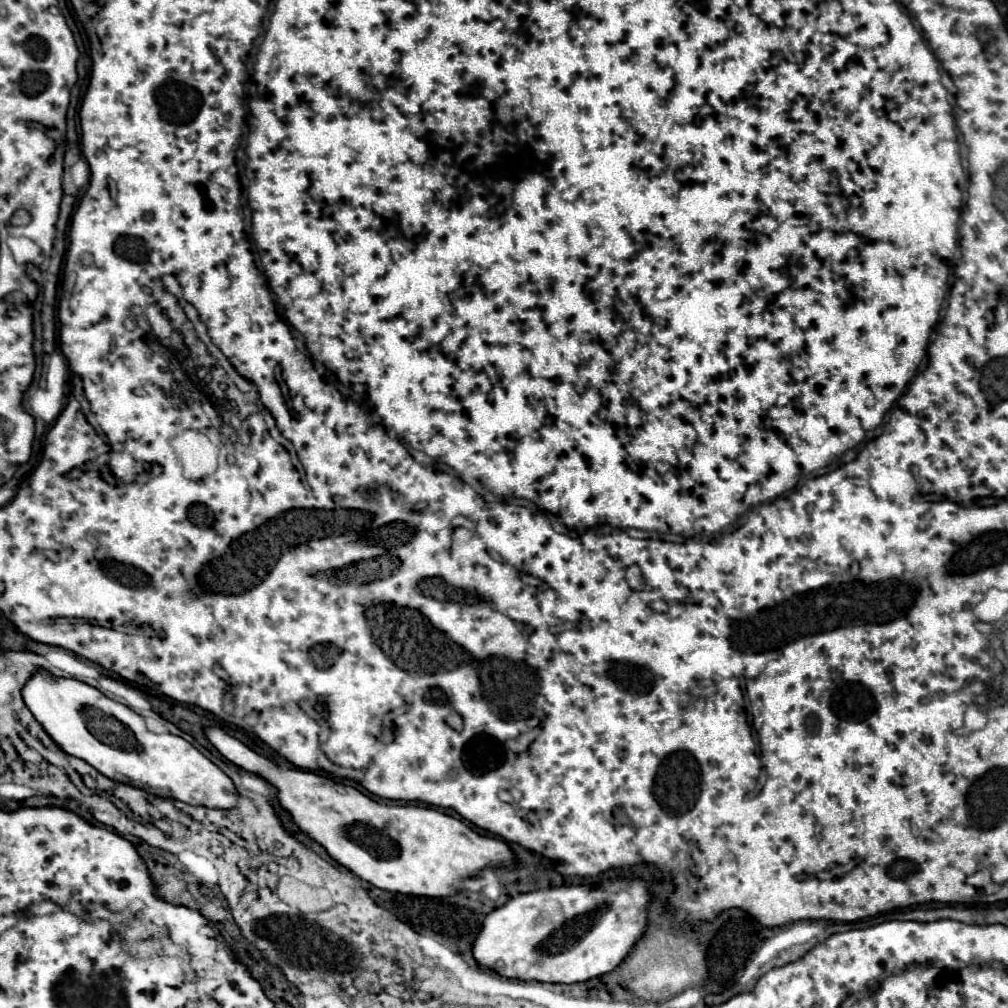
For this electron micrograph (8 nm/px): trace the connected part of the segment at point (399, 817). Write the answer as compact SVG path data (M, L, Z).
M206 727L204 735L230 763L260 775L276 787L280 807L290 813L300 833L320 843L334 861L378 889L404 895L446 897L458 893L454 887L456 881L468 879L484 867L510 867L514 863L514 855L504 841L482 837L460 819L438 809L378 803L356 787L336 783L318 773L280 769L220 727Z

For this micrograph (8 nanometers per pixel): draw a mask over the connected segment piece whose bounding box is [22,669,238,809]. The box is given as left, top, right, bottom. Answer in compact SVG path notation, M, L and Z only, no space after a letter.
M36 669L22 687L22 699L62 751L84 759L108 779L144 787L160 797L178 799L190 805L230 809L238 803L232 779L196 747L182 737L148 731L138 713L108 699L104 693L82 681L54 677L46 669Z

